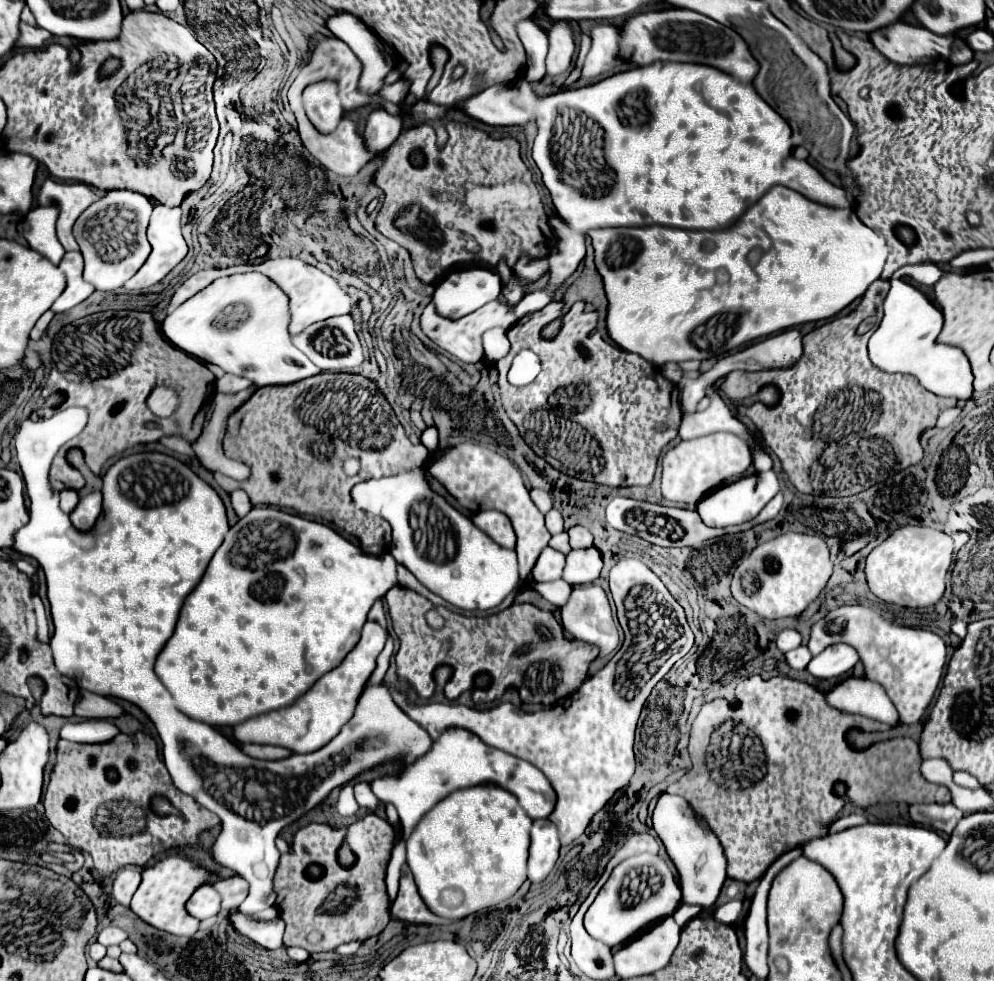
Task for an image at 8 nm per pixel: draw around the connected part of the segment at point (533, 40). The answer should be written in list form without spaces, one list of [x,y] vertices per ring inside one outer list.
[[[526,19],[516,23],[516,33],[518,39],[522,41],[524,49],[526,49],[525,78],[528,83],[540,81],[546,75],[546,51],[548,51],[548,41],[546,41],[546,31],[538,25],[536,19]]]

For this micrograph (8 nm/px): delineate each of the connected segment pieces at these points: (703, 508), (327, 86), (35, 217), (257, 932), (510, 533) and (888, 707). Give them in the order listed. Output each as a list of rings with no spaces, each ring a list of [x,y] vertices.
[[[766,471],[766,473],[758,473],[758,475],[750,475],[750,477],[742,477],[730,485],[722,485],[716,491],[712,491],[710,495],[706,495],[700,503],[698,503],[698,513],[702,517],[702,521],[710,527],[728,527],[728,525],[740,525],[746,523],[750,519],[754,519],[760,509],[780,491],[780,483],[774,471]]]
[[[334,81],[312,83],[304,89],[302,97],[310,123],[324,135],[332,133],[344,117],[344,109],[338,97],[338,85]]]
[[[56,205],[34,207],[24,217],[24,238],[28,241],[28,245],[46,259],[50,259],[54,265],[58,265],[66,253],[60,241],[56,239],[56,229],[54,229],[56,219],[58,219]]]
[[[236,911],[232,917],[232,927],[248,937],[250,941],[266,947],[266,949],[278,949],[282,947],[282,935],[284,935],[284,921],[280,917],[272,921],[256,921],[250,915],[244,915]]]
[[[482,511],[474,519],[474,525],[482,529],[494,543],[502,545],[504,549],[514,549],[516,535],[510,525],[510,519],[498,511]]]
[[[848,677],[824,693],[826,703],[838,711],[864,715],[888,725],[898,725],[898,713],[880,683],[866,677]]]

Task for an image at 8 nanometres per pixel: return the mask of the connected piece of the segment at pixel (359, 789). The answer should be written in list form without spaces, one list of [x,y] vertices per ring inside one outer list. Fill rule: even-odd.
[[[356,783],[356,785],[354,785],[354,795],[356,795],[356,801],[358,801],[360,807],[366,807],[366,809],[370,809],[370,811],[376,809],[378,799],[372,795],[368,783]]]

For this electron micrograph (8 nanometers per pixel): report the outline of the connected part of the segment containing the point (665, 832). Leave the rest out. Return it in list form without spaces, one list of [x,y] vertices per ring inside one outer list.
[[[664,793],[658,799],[652,815],[652,823],[654,823],[654,831],[662,839],[670,859],[674,861],[680,873],[682,901],[700,905],[704,909],[712,907],[722,889],[722,883],[726,881],[726,859],[716,835],[708,829],[708,825],[698,815],[694,815],[686,799],[668,793]]]

